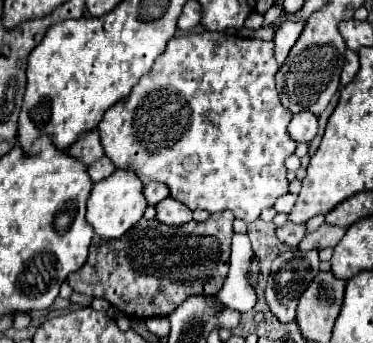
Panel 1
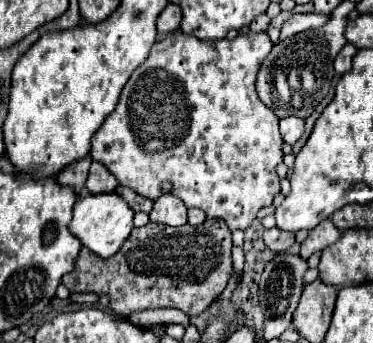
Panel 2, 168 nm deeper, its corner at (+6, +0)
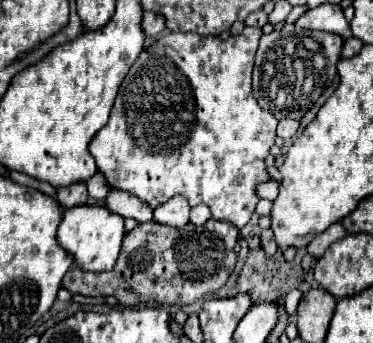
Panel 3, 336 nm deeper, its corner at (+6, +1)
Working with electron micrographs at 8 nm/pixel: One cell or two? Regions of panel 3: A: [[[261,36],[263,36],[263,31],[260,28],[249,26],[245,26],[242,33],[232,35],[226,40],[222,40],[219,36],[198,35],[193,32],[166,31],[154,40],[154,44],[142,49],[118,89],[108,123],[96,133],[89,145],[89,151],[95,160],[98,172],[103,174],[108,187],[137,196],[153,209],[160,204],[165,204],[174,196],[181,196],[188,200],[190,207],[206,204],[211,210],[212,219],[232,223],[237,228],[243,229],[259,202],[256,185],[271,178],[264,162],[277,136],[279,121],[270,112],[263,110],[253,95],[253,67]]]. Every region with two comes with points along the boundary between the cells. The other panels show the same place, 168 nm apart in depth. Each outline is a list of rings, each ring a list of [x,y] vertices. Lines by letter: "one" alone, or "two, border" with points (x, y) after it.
A: one

